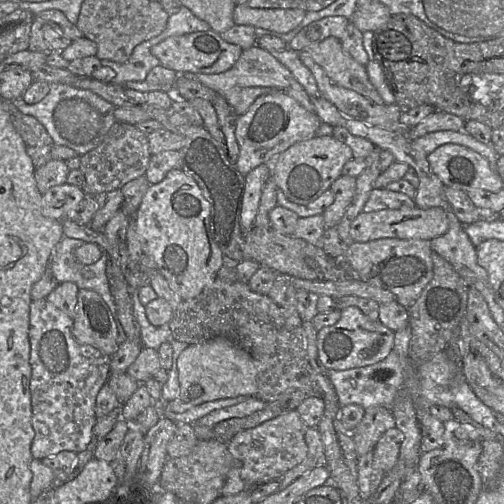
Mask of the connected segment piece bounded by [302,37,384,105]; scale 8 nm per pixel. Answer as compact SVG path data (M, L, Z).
M328 37L302 52L308 53L337 85L353 90L376 104L384 104L369 80L366 66L359 64L345 52L339 39Z

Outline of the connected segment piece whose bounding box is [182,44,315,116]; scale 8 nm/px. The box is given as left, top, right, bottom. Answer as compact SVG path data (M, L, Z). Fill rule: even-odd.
M257 44L243 50L238 61L225 72L219 74L185 73L182 75L222 95L234 109L237 116L246 113L259 96L271 93L284 93L297 101L306 110L315 112L307 92L293 77L290 70L274 58L269 51L260 48Z

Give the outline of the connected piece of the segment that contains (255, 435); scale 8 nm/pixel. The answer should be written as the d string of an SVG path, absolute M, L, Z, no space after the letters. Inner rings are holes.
M294 410L236 434L227 443L234 459L234 467L228 472L221 496L238 494L258 485L279 480L287 471L302 463L308 454L305 442L307 429Z

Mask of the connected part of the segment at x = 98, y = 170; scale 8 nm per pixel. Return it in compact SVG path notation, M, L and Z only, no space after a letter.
M116 121L95 149L81 155L80 170L85 176L82 189L86 195L121 189L126 183L145 175L151 156L147 134L133 124Z

